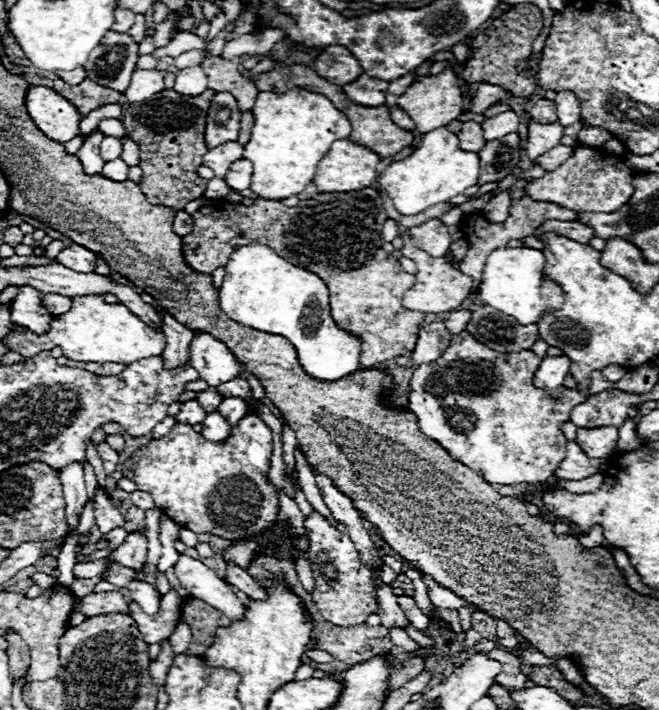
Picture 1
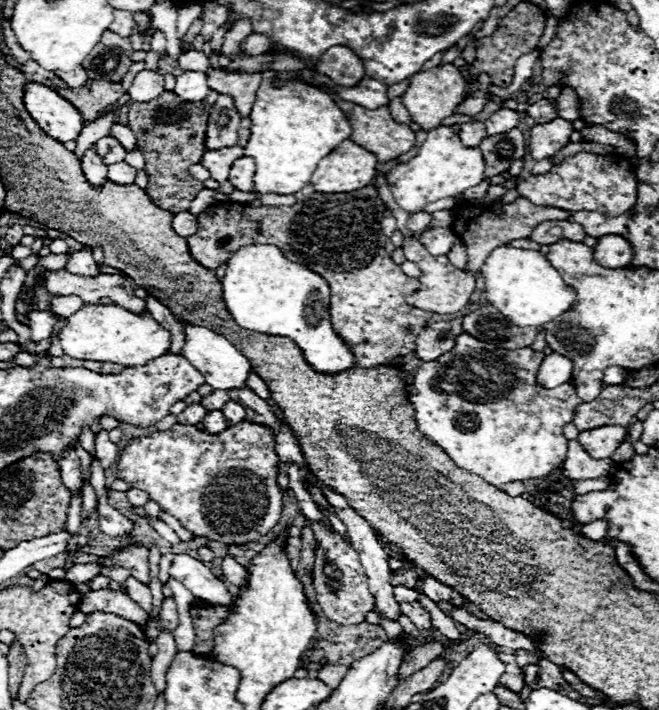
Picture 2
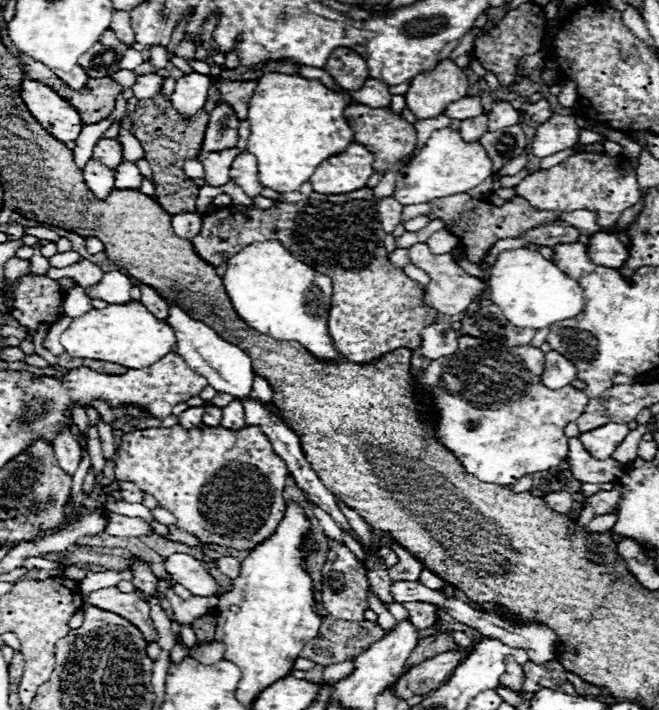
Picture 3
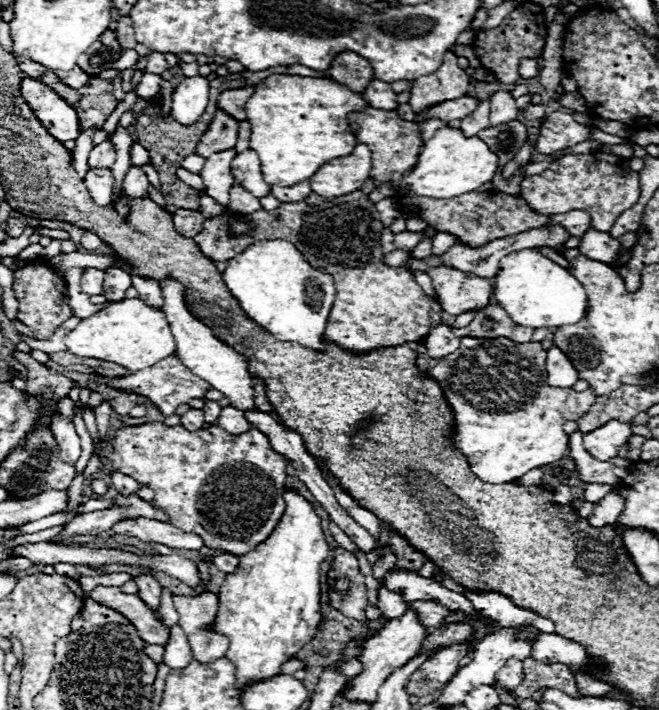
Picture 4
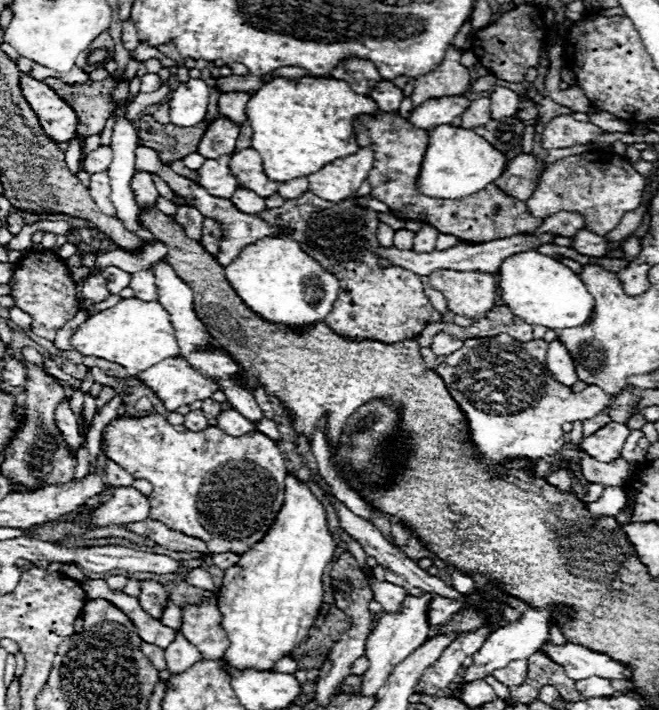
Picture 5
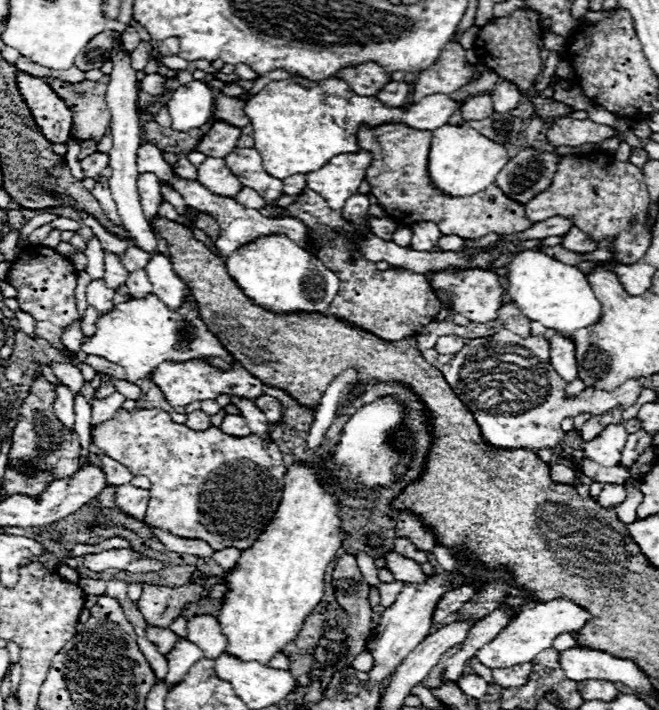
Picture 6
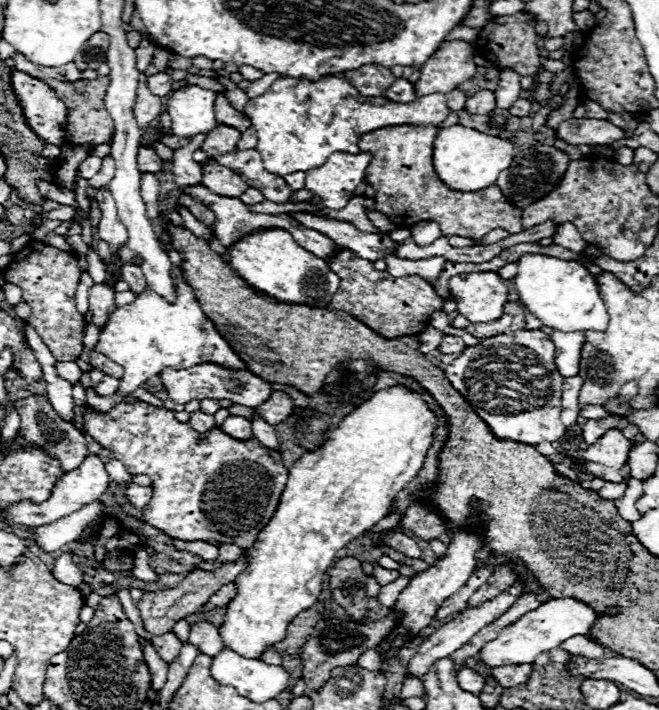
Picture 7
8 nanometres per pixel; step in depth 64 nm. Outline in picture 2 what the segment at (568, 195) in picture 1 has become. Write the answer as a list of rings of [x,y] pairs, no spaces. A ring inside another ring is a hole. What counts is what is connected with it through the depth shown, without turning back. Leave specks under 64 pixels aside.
[[[578,152],[546,174],[528,176],[526,180],[518,182],[516,190],[536,206],[554,206],[570,212],[588,210],[618,216],[632,208],[636,202],[636,176],[634,166],[620,154],[602,156],[592,152]]]

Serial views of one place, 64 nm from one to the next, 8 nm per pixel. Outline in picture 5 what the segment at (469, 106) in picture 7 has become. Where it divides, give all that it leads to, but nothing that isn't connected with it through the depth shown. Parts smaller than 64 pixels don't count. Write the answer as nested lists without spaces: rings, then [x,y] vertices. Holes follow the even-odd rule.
[[[478,98],[470,104],[470,112],[462,114],[462,128],[474,130],[478,126],[484,126],[490,122],[490,100]]]

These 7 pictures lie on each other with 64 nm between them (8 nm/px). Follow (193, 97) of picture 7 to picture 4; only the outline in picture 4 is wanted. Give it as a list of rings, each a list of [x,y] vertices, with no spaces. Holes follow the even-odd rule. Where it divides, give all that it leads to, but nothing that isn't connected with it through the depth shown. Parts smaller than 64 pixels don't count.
[[[204,76],[182,78],[172,94],[174,118],[184,126],[196,122],[198,116],[208,106],[208,92],[210,92],[210,84]]]

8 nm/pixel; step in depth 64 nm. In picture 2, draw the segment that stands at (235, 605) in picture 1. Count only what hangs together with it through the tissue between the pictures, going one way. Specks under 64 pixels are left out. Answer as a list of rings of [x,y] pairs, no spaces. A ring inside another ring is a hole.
[[[176,554],[170,566],[170,576],[182,582],[198,600],[224,608],[230,608],[234,604],[234,598],[224,586],[224,582],[218,576],[214,576],[212,570],[204,566],[204,562],[188,554]]]

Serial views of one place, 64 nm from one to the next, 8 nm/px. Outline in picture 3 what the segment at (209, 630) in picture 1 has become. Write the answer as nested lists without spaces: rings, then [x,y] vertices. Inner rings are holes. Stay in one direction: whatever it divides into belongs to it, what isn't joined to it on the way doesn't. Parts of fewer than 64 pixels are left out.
[[[216,612],[204,614],[202,618],[196,618],[194,626],[196,626],[196,638],[198,642],[212,642],[214,640],[214,630],[216,630]]]

